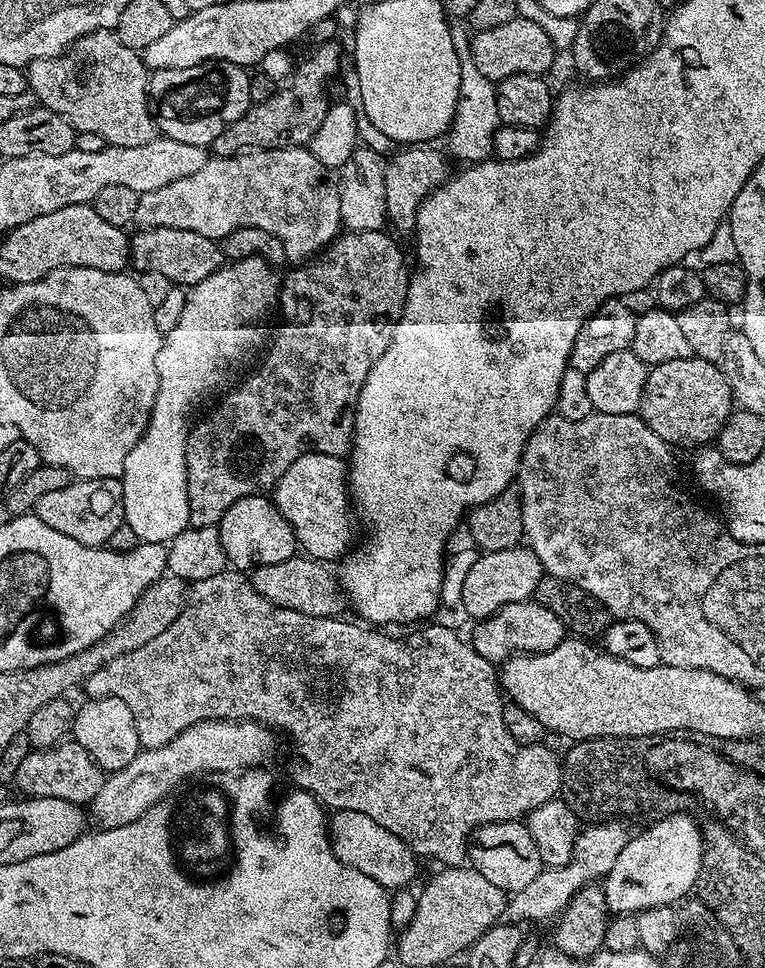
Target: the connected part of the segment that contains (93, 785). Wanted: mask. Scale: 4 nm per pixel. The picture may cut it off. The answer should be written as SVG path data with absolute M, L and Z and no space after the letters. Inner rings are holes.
M61 742L54 745L53 748L37 748L29 751L26 758L22 758L22 766L18 766L18 774L14 781L15 787L21 788L23 795L28 798L45 796L46 798L62 798L66 802L74 802L85 806L91 805L94 794L98 794L98 790L102 790L102 782L105 773L94 762L94 758L90 758L90 754L86 754L86 750L80 744L75 742Z

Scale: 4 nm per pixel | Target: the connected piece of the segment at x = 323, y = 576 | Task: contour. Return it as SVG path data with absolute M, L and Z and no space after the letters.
M297 554L286 558L286 562L270 562L251 569L250 579L254 590L274 602L274 606L286 610L298 610L307 616L340 616L346 608L346 597L339 579L327 572L325 565L307 554Z

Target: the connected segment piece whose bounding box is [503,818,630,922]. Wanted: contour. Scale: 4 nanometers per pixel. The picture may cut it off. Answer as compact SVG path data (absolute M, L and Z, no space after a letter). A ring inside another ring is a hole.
M609 818L603 822L592 822L581 827L568 864L557 868L541 867L540 873L533 882L527 883L522 890L508 896L508 905L504 908L503 919L508 922L555 921L570 902L570 898L578 894L578 890L582 890L587 884L603 881L614 866L614 862L618 862L618 854L622 854L630 839L630 832L620 824L623 823L619 819Z

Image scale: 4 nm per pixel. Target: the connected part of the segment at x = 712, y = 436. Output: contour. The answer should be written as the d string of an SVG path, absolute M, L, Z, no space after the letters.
M693 354L690 358L674 358L674 362L649 367L638 415L644 419L646 426L650 426L650 430L654 430L654 434L658 434L658 438L670 445L708 446L717 439L733 411L732 391L723 367Z

